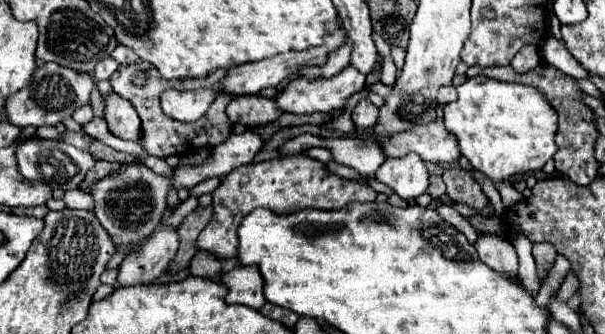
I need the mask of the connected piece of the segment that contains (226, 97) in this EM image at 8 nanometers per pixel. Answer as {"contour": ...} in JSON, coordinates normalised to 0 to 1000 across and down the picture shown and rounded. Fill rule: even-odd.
{"contour":[[[226,186],[226,192],[217,192],[217,198],[200,198],[183,234],[183,257],[187,257],[187,275],[193,275],[197,287],[203,293],[213,293],[217,311],[223,317],[230,353],[233,353],[233,383],[236,383],[236,443],[253,461],[253,467],[263,467],[263,473],[276,473],[283,461],[312,461],[312,449],[322,449],[322,443],[342,443],[342,437],[359,437],[365,431],[382,395],[385,395],[385,371],[382,359],[375,353],[372,341],[372,323],[375,311],[388,293],[385,281],[375,281],[375,275],[362,275],[355,287],[355,299],[349,305],[342,341],[322,365],[293,365],[293,359],[283,359],[279,347],[273,347],[263,323],[263,281],[276,263],[289,263],[289,269],[326,269],[326,263],[336,263],[336,257],[359,257],[365,240],[372,234],[372,210],[355,210],[352,222],[345,222],[342,234],[316,234],[316,240],[269,240],[263,228],[263,216],[243,192],[243,186]],[[230,216],[240,216],[240,251],[236,257],[226,257],[220,240]]]}

